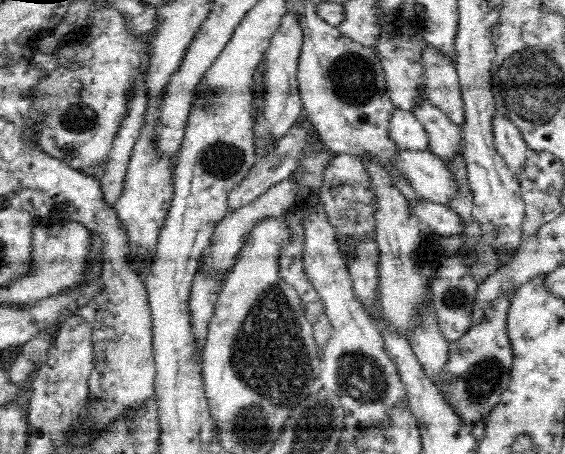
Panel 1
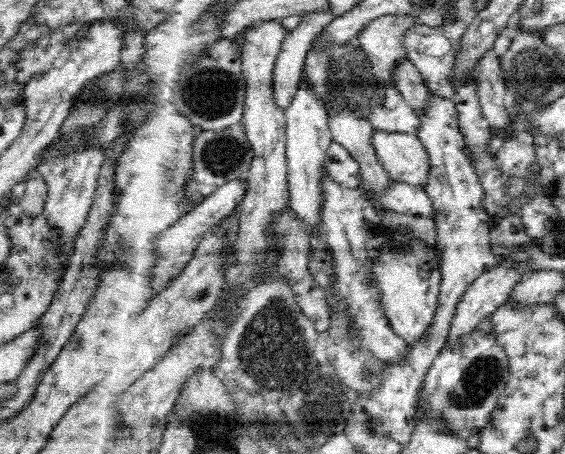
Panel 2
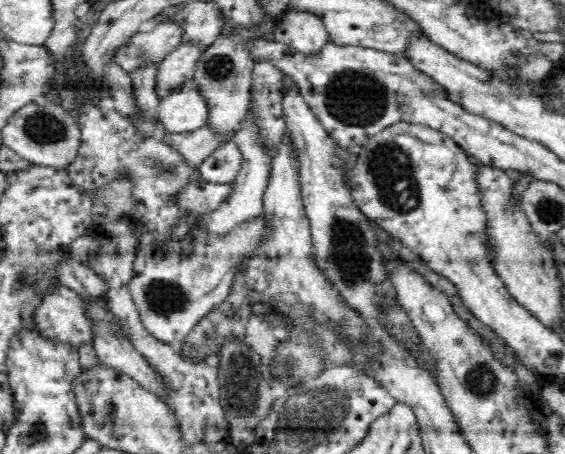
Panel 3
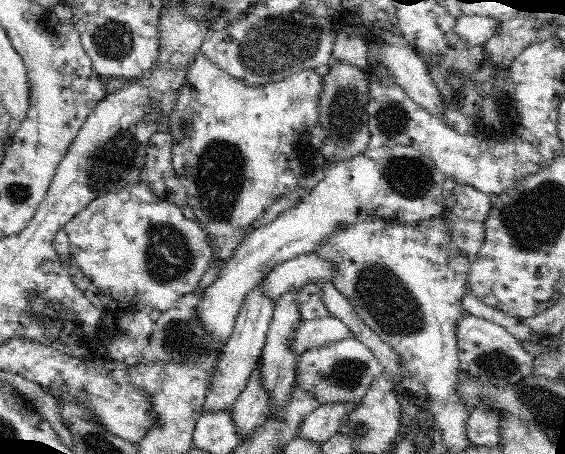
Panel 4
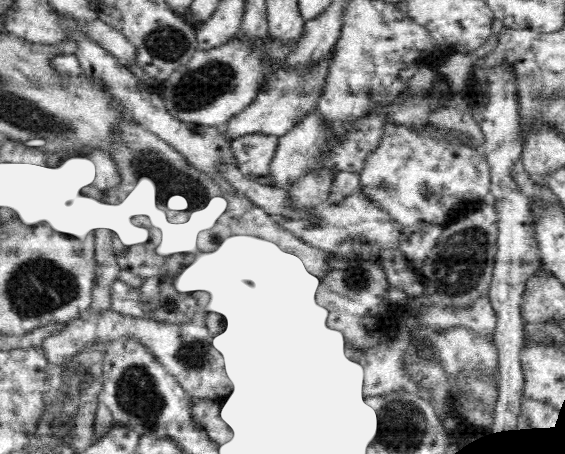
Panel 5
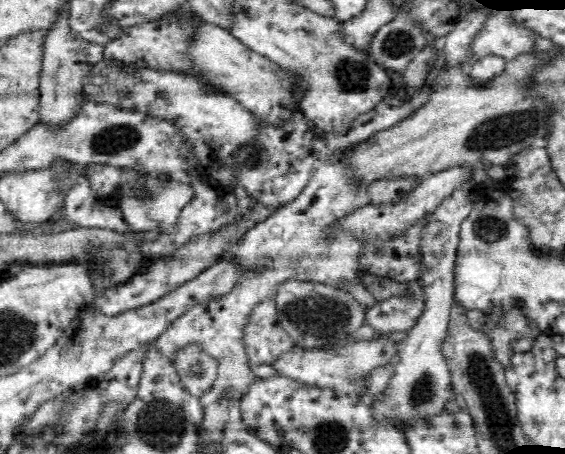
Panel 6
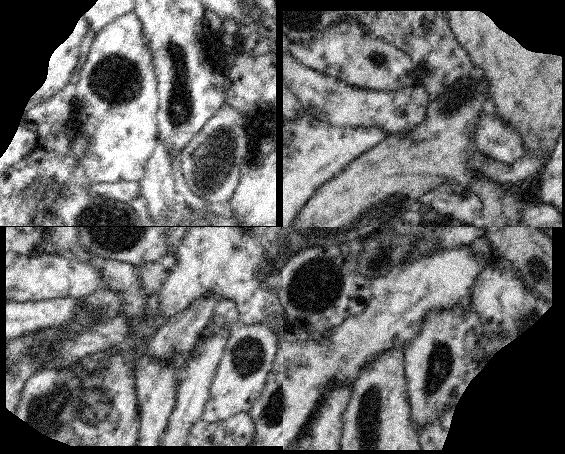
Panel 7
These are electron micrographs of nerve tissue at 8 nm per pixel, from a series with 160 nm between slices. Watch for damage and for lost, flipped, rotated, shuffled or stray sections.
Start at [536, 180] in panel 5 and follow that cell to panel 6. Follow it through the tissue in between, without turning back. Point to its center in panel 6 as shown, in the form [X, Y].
[3, 102]

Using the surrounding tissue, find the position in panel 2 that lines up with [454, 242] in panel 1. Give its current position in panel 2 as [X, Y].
[455, 236]

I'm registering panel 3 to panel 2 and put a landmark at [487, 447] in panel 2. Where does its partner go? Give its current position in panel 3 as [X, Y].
[78, 453]

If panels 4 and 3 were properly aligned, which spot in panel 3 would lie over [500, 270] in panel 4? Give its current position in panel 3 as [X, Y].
[59, 225]

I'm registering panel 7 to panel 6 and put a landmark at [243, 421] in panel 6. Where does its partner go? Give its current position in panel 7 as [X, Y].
[87, 163]

